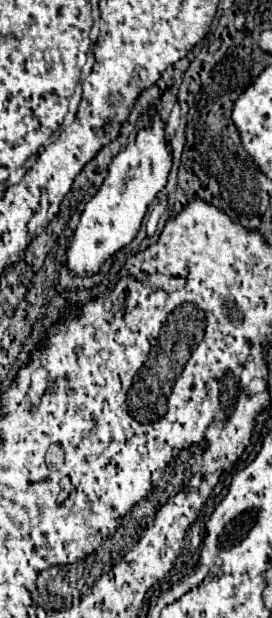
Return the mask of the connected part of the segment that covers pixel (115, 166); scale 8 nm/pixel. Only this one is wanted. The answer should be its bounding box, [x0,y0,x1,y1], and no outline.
[67,104,173,276]

